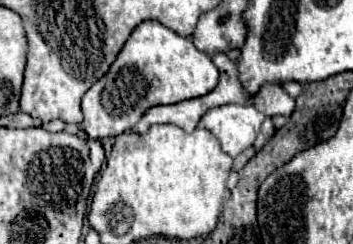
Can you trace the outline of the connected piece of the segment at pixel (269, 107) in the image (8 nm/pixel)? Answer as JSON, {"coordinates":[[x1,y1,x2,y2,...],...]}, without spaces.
{"coordinates":[[265,85,255,97,253,97,255,109,265,113,267,117,283,115,289,117,295,109,295,99,289,97,281,85]]}

